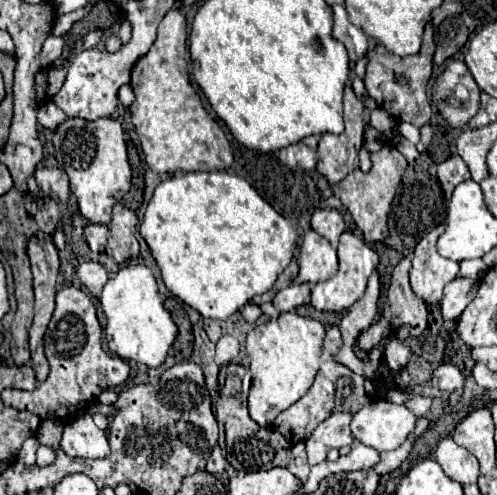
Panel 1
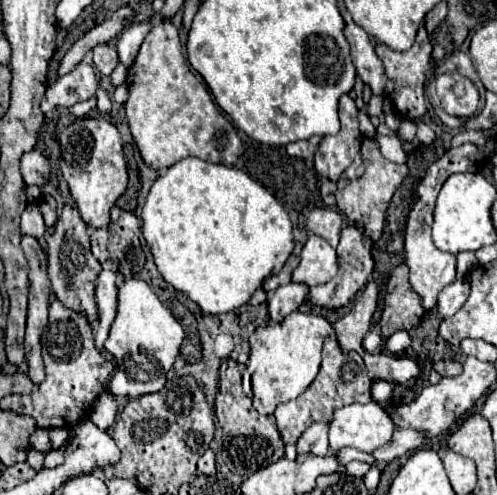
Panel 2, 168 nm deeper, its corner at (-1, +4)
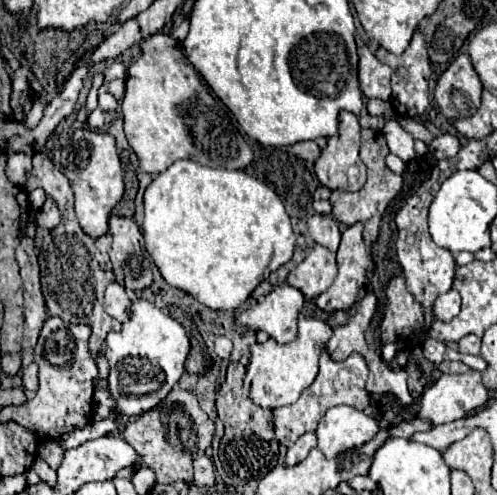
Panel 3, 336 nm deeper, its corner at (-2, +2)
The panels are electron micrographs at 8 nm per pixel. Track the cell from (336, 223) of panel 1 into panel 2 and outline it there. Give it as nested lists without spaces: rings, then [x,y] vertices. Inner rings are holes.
[[[316,208],[310,212],[306,226],[316,236],[324,238],[332,248],[338,246],[340,230],[342,230],[342,216],[334,208]]]

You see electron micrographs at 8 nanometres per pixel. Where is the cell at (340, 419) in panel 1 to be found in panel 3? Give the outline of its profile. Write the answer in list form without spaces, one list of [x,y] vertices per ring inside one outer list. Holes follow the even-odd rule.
[[[307,432],[307,434],[303,434],[303,436],[289,448],[285,464],[287,464],[287,466],[295,466],[297,462],[305,460],[305,456],[309,454],[309,450],[315,448],[315,446],[317,446],[317,434],[315,434],[315,432]]]

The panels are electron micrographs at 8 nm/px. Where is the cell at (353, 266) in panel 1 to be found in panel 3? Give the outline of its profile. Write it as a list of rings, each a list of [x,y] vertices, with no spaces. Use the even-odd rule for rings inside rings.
[[[353,224],[343,232],[341,246],[337,250],[339,274],[331,288],[325,294],[319,294],[315,300],[321,310],[349,310],[355,304],[357,292],[367,279],[367,270],[374,266],[371,254],[363,244],[362,233],[361,224]]]

